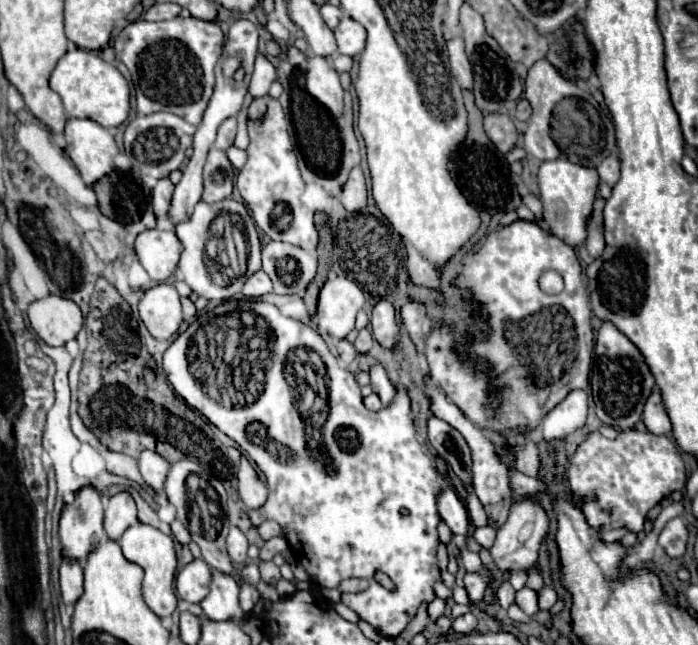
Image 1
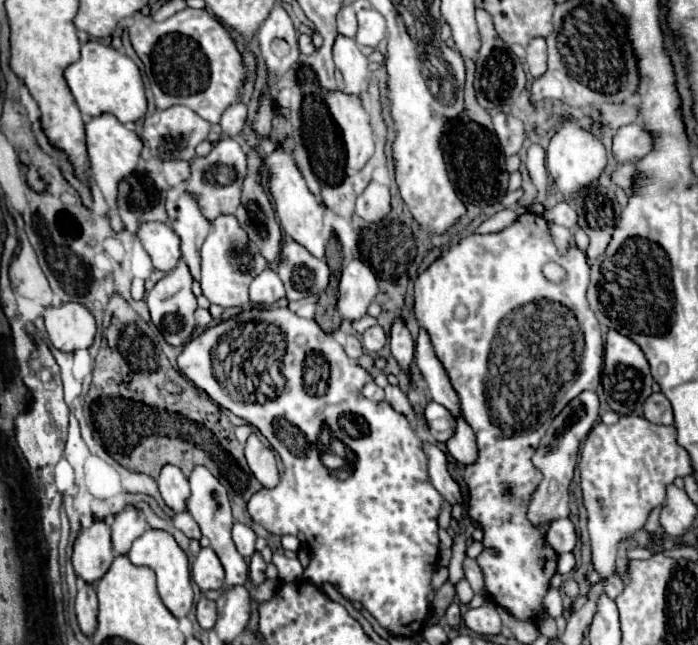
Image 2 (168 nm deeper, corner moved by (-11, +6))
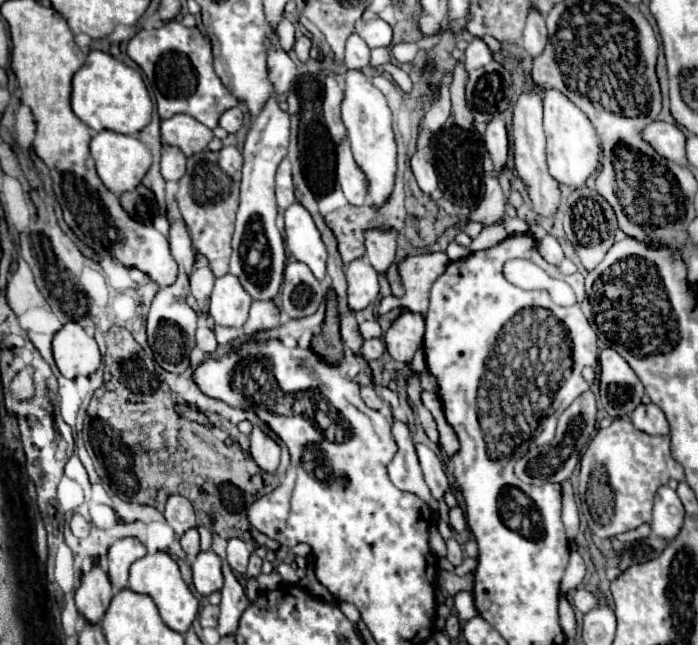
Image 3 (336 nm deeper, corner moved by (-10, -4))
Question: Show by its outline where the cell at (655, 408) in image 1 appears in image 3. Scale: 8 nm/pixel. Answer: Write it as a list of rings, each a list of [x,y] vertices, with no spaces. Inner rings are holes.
[[[640,404],[634,414],[630,414],[630,420],[638,430],[646,434],[668,434],[668,420],[664,412],[654,404]]]

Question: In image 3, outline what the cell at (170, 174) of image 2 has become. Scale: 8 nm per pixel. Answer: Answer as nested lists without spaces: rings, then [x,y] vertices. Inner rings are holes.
[[[166,146],[162,148],[162,176],[168,182],[176,182],[186,172],[186,156],[178,146]]]

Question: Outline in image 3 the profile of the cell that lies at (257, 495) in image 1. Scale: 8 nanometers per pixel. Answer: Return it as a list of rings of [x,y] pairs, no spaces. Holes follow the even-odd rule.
[[[258,424],[254,426],[250,440],[252,440],[250,454],[256,460],[256,464],[266,472],[274,472],[280,464],[280,444],[278,444],[278,440],[274,440],[274,436],[266,434]]]

